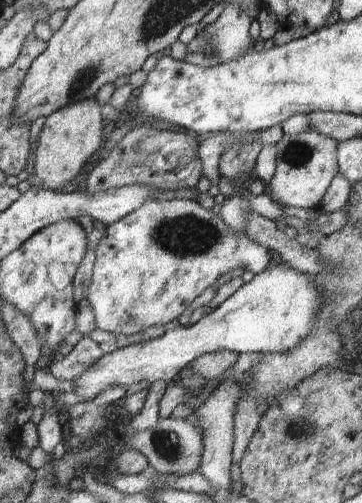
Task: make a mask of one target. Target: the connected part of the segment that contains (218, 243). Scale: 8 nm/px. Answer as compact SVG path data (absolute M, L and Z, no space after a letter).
M149 200L104 229L104 236L95 250L92 280L86 297L100 333L105 330L129 337L151 325L165 326L177 320L197 296L224 273L244 267L256 276L272 261L271 250L251 241L247 233L235 233L217 209L207 210L194 200Z

